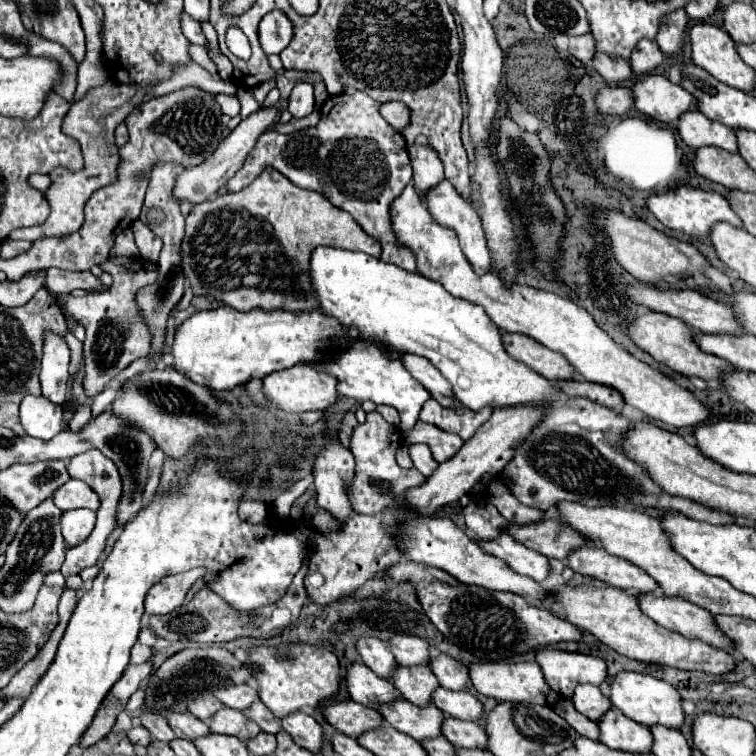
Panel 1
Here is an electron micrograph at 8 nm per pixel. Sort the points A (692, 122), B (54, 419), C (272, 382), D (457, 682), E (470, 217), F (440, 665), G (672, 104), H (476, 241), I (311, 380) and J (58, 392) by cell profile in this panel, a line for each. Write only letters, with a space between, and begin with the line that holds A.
A
B
C I
D F
E H
G
J

